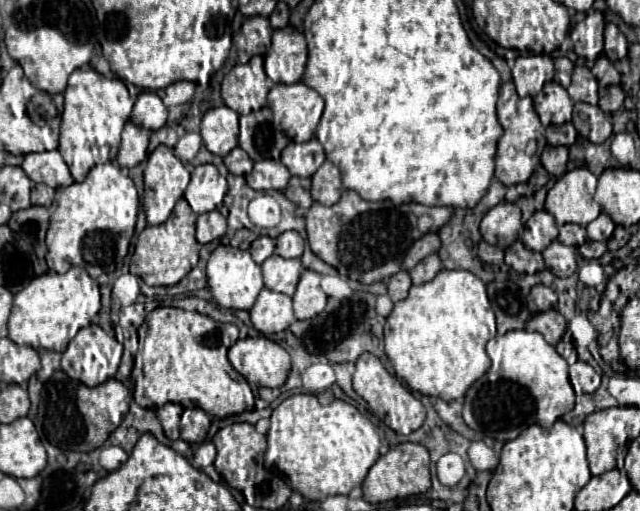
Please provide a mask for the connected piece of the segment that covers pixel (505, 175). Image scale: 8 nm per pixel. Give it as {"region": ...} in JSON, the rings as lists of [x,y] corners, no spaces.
{"region":[[[511,81],[501,85],[499,101],[497,101],[497,117],[499,117],[499,123],[505,129],[505,133],[497,143],[495,177],[507,187],[517,185],[517,183],[525,183],[531,177],[535,165],[539,163],[539,155],[541,155],[543,147],[547,145],[545,127],[537,119],[537,113],[533,109],[533,99],[531,97],[519,97],[515,93],[515,87]]]}

